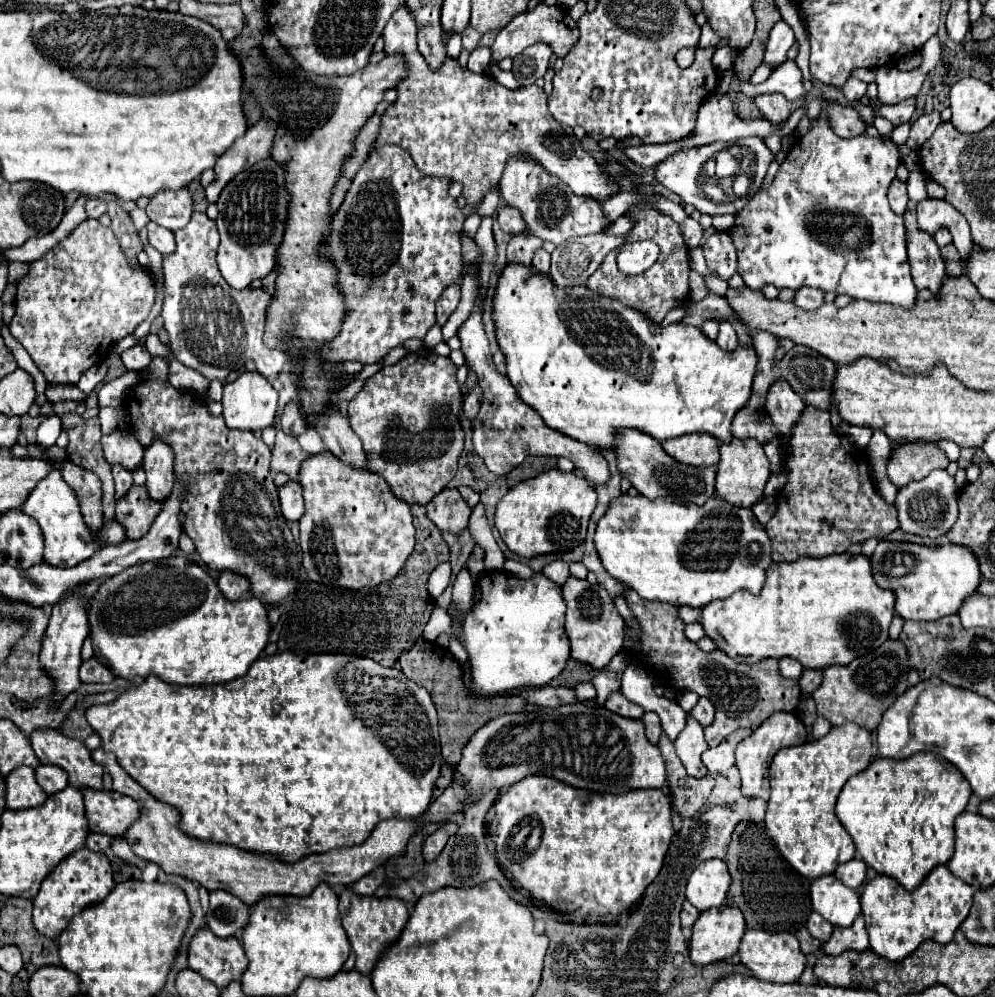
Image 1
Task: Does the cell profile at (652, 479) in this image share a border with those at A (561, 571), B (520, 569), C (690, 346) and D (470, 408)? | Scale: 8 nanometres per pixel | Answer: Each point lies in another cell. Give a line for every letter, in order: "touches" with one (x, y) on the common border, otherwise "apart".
A: apart
B: apart
C: touches (638, 430)
D: apart

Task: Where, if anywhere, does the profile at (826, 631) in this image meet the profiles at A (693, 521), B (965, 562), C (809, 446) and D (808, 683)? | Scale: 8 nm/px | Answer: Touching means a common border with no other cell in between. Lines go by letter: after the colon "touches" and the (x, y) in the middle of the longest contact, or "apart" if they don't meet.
A: touches (743, 591)
B: touches (881, 586)
C: touches (810, 556)
D: touches (812, 669)

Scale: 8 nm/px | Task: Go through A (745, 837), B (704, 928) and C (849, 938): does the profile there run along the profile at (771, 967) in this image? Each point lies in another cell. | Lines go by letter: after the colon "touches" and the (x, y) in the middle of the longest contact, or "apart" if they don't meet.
A: touches (770, 930)
B: touches (740, 940)
C: apart

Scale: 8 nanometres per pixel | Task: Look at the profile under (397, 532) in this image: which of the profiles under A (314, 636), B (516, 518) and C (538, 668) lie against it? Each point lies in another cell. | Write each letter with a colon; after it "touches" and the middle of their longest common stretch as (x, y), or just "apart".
A: touches (377, 584)
B: apart
C: apart

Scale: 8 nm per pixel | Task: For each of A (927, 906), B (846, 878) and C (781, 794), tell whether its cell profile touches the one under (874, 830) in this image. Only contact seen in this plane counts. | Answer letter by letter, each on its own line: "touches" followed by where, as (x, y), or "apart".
A: touches (907, 888)
B: touches (862, 860)
C: touches (835, 807)

